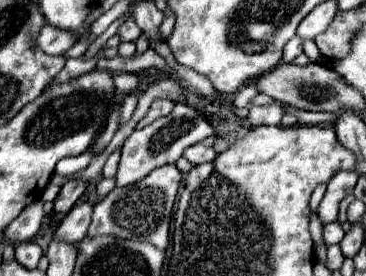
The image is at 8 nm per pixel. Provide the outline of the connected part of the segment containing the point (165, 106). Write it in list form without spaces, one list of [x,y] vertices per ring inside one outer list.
[[[158,99],[158,101],[154,101],[152,103],[152,107],[150,107],[150,111],[148,111],[148,115],[136,125],[138,129],[142,129],[142,127],[146,127],[148,123],[152,123],[152,121],[156,121],[158,117],[162,117],[162,115],[168,115],[170,111],[172,111],[172,107],[174,107],[174,103],[172,101],[168,101],[168,99]]]

